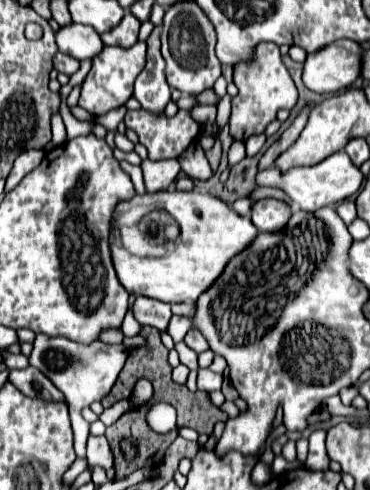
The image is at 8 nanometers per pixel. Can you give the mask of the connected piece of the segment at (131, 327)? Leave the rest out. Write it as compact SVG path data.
M129 295L129 299L128 299L129 308L121 326L123 334L126 337L133 337L138 335L140 329L142 329L143 327L142 325L140 325L140 323L138 323L138 321L136 321L136 319L134 319L132 313L132 306L134 304L135 299L136 299L135 295Z

